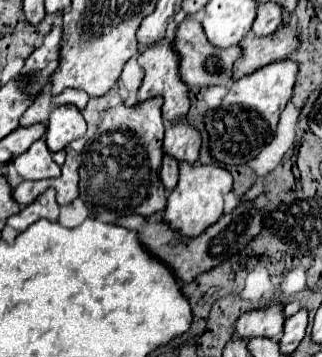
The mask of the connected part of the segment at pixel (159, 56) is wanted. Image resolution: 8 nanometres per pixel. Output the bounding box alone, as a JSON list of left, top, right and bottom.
[137,39,191,121]

